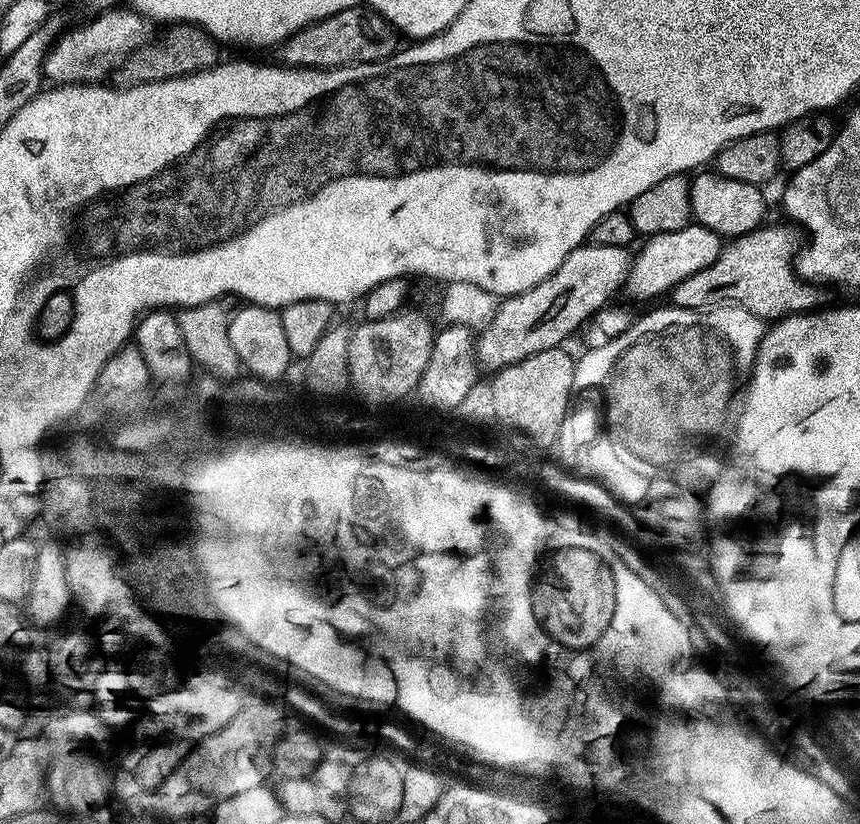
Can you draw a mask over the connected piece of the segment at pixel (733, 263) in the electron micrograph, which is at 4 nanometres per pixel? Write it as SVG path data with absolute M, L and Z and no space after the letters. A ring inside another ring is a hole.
M791 223L772 224L759 226L744 236L729 239L721 247L718 258L710 262L710 266L690 278L684 279L670 293L671 303L675 307L694 309L703 311L705 308L722 308L724 305L736 305L745 308L750 314L756 315L763 322L775 322L783 320L785 316L795 316L797 314L807 314L819 309L825 303L825 289L821 285L801 280L796 272L796 258L802 251L802 232L799 227Z

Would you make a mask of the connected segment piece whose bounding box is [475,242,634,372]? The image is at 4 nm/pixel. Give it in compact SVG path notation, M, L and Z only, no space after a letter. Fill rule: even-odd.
M586 242L567 255L562 266L530 290L507 297L501 301L489 325L481 329L475 341L475 359L486 371L497 372L546 349L559 347L570 334L576 333L599 310L607 307L609 300L623 287L632 265L633 255L628 248L598 246Z

